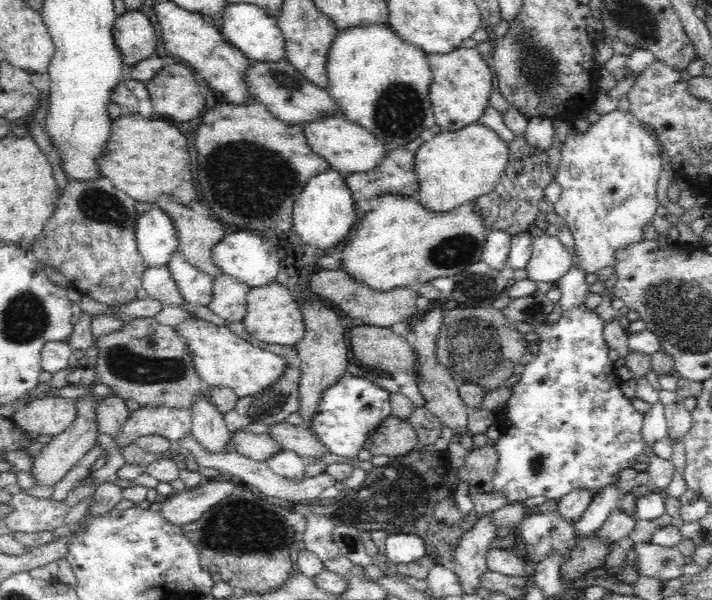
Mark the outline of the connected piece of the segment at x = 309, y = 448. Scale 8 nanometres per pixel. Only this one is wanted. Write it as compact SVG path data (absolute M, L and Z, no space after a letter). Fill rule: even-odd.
M291 423L272 424L268 435L278 441L284 450L290 450L305 459L319 457L329 453L326 445L306 427Z

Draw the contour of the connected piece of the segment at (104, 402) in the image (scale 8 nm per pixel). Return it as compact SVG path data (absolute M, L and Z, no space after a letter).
M110 395L106 398L101 398L94 404L96 409L96 421L98 421L98 430L102 434L110 434L114 437L122 424L128 420L131 411L128 409L126 402L122 398Z

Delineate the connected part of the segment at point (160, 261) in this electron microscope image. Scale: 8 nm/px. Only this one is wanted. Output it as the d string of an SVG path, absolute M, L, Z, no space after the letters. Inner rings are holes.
M156 204L139 214L134 234L135 248L148 267L166 265L170 254L178 251L178 233L175 232L174 221Z

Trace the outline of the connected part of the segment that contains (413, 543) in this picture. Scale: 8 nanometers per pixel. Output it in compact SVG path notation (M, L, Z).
M390 534L385 541L383 553L392 567L411 564L427 556L424 540L414 534Z

